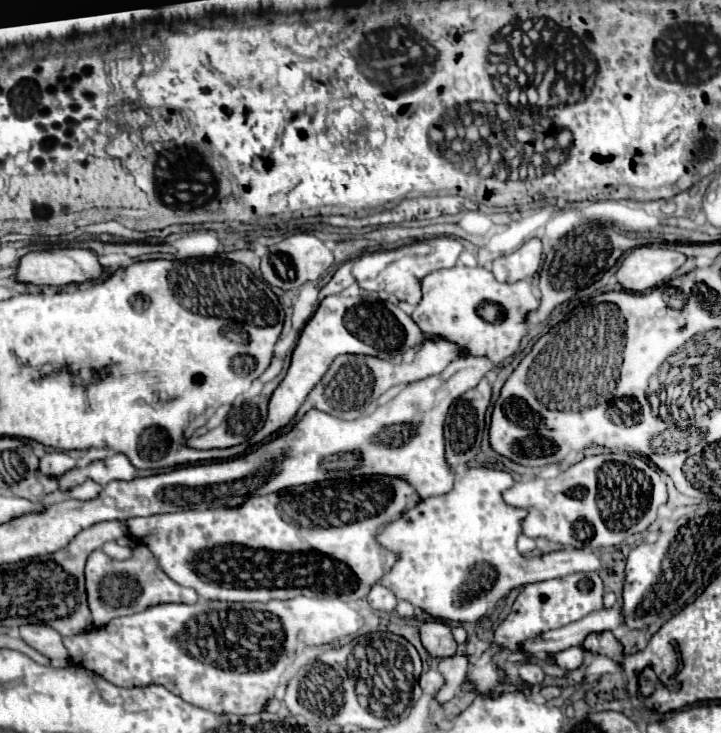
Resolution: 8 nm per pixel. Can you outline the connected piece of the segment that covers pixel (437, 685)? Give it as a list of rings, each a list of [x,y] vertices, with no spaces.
[[[426,670],[420,676],[420,686],[426,694],[436,694],[442,688],[442,684],[444,684],[444,678],[438,670]]]

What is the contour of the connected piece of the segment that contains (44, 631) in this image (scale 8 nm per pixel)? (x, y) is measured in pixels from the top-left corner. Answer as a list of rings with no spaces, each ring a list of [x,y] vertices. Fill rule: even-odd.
[[[26,624],[20,626],[20,638],[34,650],[48,656],[52,660],[52,666],[64,668],[70,664],[68,652],[62,646],[62,636],[54,628],[48,628],[44,624]]]

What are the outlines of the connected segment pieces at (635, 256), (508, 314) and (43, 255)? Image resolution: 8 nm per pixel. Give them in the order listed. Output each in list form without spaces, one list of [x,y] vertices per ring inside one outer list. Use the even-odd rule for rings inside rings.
[[[640,246],[628,252],[616,272],[616,278],[624,286],[624,290],[646,292],[672,280],[686,260],[688,258],[682,252],[670,248]]]
[[[454,266],[436,270],[422,280],[422,294],[422,302],[416,306],[412,320],[426,336],[442,336],[460,344],[470,356],[486,356],[494,364],[518,352],[520,340],[528,332],[524,316],[538,308],[538,298],[530,282],[502,284],[486,268]]]
[[[50,248],[28,252],[20,258],[20,264],[14,272],[14,278],[24,284],[50,284],[50,286],[64,286],[72,282],[86,282],[96,280],[102,274],[102,266],[98,264],[98,256],[90,250],[82,248]]]

